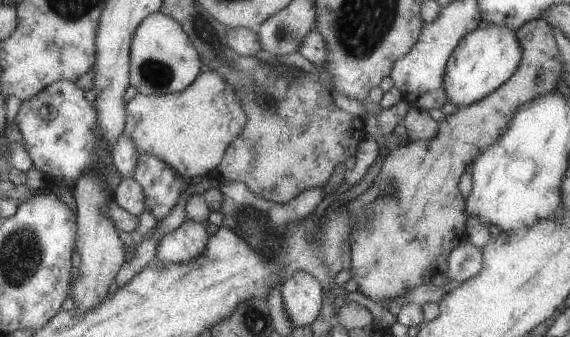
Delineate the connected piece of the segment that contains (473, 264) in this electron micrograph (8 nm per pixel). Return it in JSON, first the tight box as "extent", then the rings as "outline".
{"extent":[446,242,483,281],"outline":[[[469,242],[456,246],[448,255],[446,275],[450,280],[466,281],[475,277],[483,267],[483,253],[480,247]]]}

